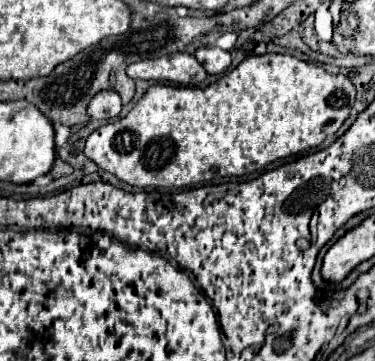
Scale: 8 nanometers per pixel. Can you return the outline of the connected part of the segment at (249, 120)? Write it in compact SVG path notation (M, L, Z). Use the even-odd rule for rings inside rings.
M260 54L260 56L248 56L244 58L230 74L222 76L220 80L216 80L214 84L206 86L206 88L190 88L190 86L184 86L184 88L174 88L174 86L162 86L162 84L154 84L146 90L146 94L136 102L136 106L128 112L128 116L112 122L112 124L106 124L98 130L94 130L88 140L86 140L86 148L84 148L84 154L96 162L98 168L114 174L116 178L124 180L126 184L130 186L138 186L138 188L192 188L192 186L198 186L202 182L208 182L208 180L214 180L214 178L228 178L228 176L244 176L244 174L252 174L256 170L262 170L264 166L268 166L270 162L274 160L280 160L280 158L288 158L292 154L300 154L304 150L310 150L310 148L316 148L320 146L326 138L334 136L336 130L344 124L344 120L348 118L350 114L350 108L354 104L354 96L356 96L356 88L354 84L348 80L348 76L342 76L342 74L330 74L326 72L324 68L316 66L316 64L310 64L310 62L304 62L304 60L298 60L290 54Z

